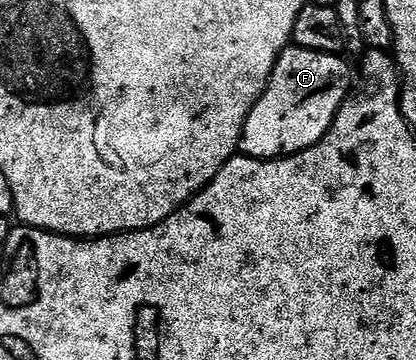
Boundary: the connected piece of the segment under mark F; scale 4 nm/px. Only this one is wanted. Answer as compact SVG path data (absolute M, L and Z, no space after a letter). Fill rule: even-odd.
M292 44L285 47L277 58L273 74L269 77L269 86L263 96L255 104L245 121L241 133L240 153L246 158L284 158L290 154L298 154L314 146L331 128L336 120L341 105L351 97L349 85L354 85L355 78L349 75L349 66L340 54L324 54L311 52L307 48L299 48Z

